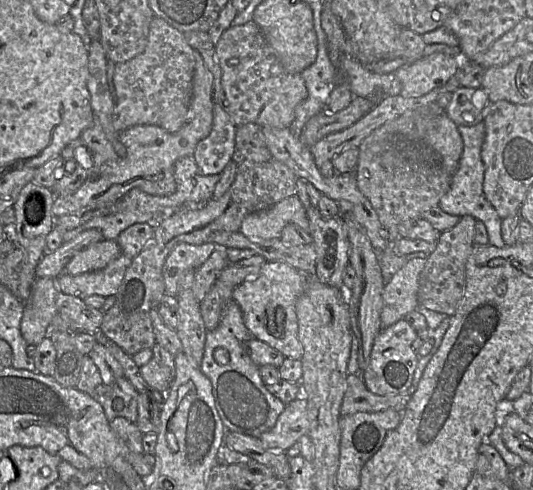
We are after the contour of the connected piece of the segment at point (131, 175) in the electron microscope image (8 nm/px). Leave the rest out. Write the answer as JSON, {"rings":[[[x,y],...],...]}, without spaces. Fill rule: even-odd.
{"rings":[[[196,50],[193,53],[195,59],[193,91],[183,126],[175,133],[169,133],[156,125],[136,125],[121,131],[119,140],[126,147],[126,156],[103,164],[99,175],[85,180],[74,193],[55,195],[52,207],[55,219],[91,204],[116,203],[133,188],[156,196],[175,192],[175,162],[182,157],[192,156],[197,144],[209,136],[213,126],[212,76],[201,54]]]}

